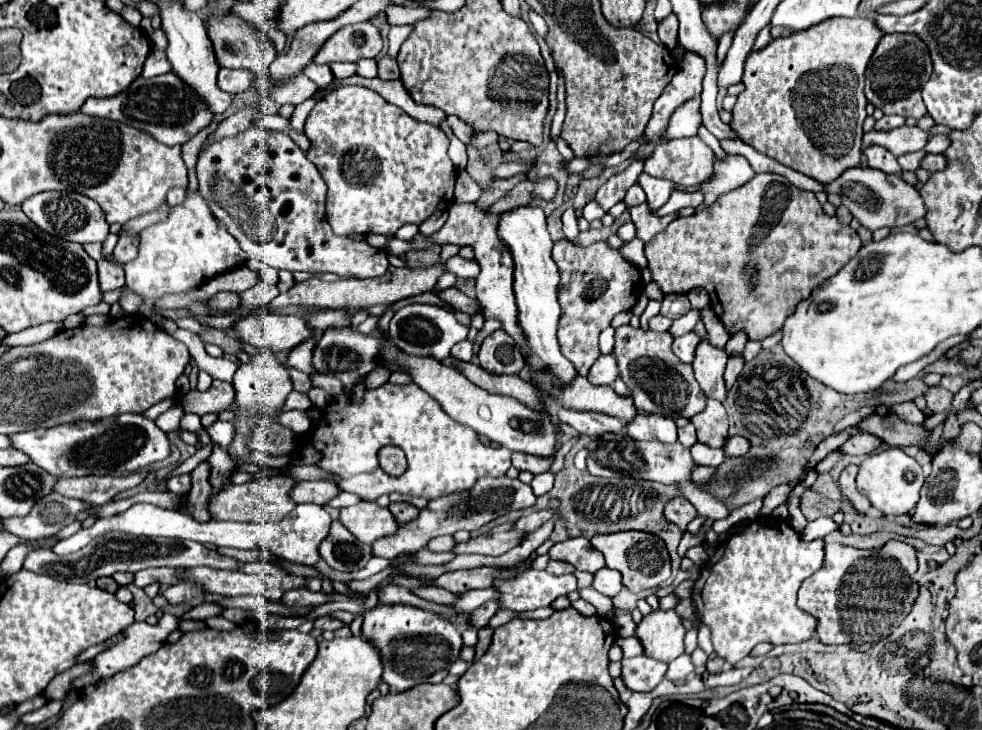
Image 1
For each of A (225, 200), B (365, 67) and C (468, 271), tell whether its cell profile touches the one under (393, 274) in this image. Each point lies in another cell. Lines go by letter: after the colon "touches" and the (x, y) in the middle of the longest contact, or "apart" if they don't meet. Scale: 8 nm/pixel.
A: touches (365, 278)
B: apart
C: touches (448, 260)

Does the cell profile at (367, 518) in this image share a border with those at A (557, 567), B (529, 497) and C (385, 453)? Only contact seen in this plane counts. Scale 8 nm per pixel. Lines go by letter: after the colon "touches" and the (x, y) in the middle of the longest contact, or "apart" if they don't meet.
A: apart
B: touches (386, 536)
C: apart

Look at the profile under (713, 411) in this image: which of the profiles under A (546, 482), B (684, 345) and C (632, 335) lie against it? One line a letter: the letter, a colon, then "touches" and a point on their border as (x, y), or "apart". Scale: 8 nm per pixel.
A: apart
B: apart
C: touches (701, 410)

